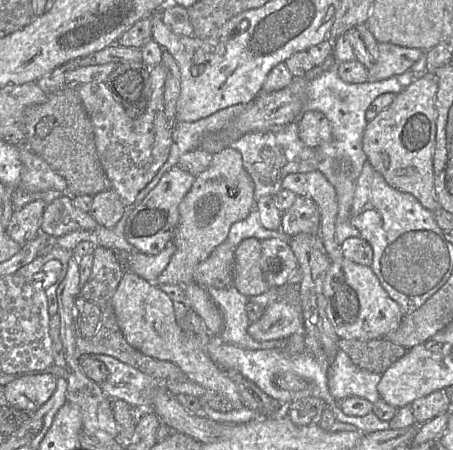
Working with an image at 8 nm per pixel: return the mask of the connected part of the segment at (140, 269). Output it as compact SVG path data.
M169 242L157 255L147 255L141 252L129 253L125 269L148 282L156 282L158 276L168 266L175 250L174 243Z

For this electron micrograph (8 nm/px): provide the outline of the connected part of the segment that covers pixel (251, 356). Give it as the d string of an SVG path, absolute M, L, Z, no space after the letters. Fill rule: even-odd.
M219 335L211 336L206 347L206 353L212 361L213 353L217 351L225 353L226 368L220 367L221 369L236 369L244 377L256 384L265 394L279 401L281 404L290 404L309 396L318 397L325 402L326 407L332 410L337 422L353 425L361 433L370 434L376 431L389 430L391 428L388 422L378 419L373 413L364 416L347 416L341 411L338 402L329 392L327 371L330 366L330 360L328 359L318 360L306 350L301 353L291 353L284 349L277 348L259 350L243 349L224 342ZM286 372L296 374L305 379L308 382L308 387L301 391L289 391L277 387L274 383L275 376Z

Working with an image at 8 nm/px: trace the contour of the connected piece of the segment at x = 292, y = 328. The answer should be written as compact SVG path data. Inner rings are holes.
M286 284L278 289L277 300L248 327L249 335L256 341L287 339L293 334L304 334L305 337L299 286Z

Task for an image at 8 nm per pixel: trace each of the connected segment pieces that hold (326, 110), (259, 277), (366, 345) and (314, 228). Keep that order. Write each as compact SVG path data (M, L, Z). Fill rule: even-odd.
M337 62L331 69L313 79L307 87L306 101L298 118L279 131L253 132L243 135L233 142L232 147L240 152L243 166L251 176L255 190L255 202L264 196L274 196L282 188L283 178L290 173L305 173L310 171L321 172L336 191L338 214L335 227L335 240L341 244L347 238L360 237L359 231L350 222L351 208L357 180L367 160L362 148L362 139L367 120L366 111L373 100L382 93L398 94L404 87L404 80L399 77L390 77L379 81L363 83L347 83L337 72ZM308 111L319 111L329 120L332 128L332 137L329 141L317 146L308 147L299 137L298 121ZM269 146L275 153L268 159L261 156L263 147ZM264 162L271 168L271 182L263 183L262 176L255 164Z
M247 238L234 250L233 285L238 292L247 297L267 292L271 287L261 267L261 241Z
M386 338L369 341L339 339L338 349L345 352L357 367L376 374L384 373L407 352L406 348Z
M297 196L293 205L282 213L280 230L288 236L307 233L318 237L319 229L320 210L310 198Z

